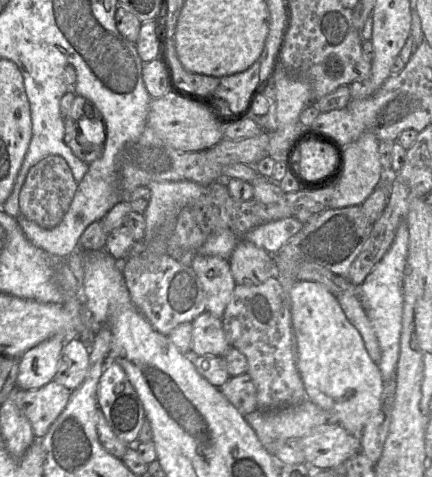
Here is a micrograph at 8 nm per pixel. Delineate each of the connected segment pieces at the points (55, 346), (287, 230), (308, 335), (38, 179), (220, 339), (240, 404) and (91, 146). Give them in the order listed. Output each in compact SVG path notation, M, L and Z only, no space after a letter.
M56 335L24 352L18 359L17 388L36 390L51 382L67 340L64 335Z
M284 218L253 228L244 238L275 255L303 226L304 223L296 218Z
M297 281L289 292L296 367L306 400L326 411L331 421L359 436L378 407L384 380L369 357L361 335L348 321L336 296L322 284Z
M49 155L33 165L19 192L20 215L40 227L52 229L57 226L74 198L78 183L66 160L59 155Z
M205 311L192 322L191 355L222 356L231 346L223 330L222 319Z
M249 374L231 376L219 390L243 416L257 410L257 390Z
M76 95L69 114L64 118L64 141L75 156L87 164L99 158L106 140L106 127L97 107L87 98Z

